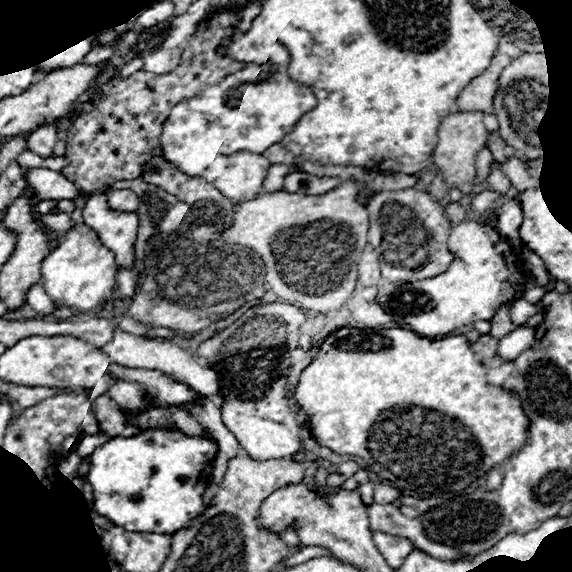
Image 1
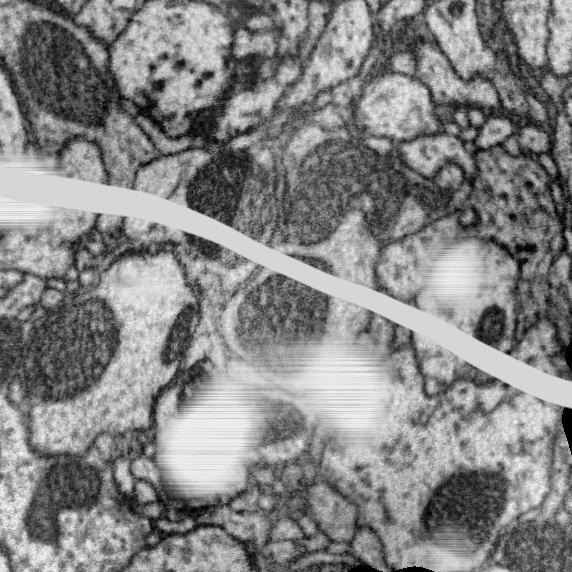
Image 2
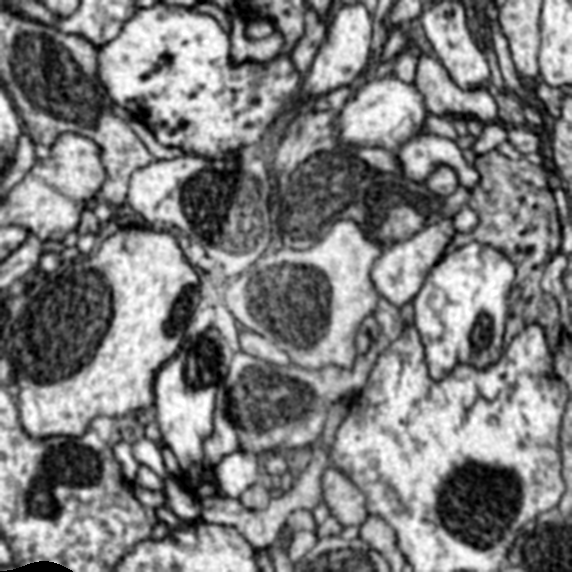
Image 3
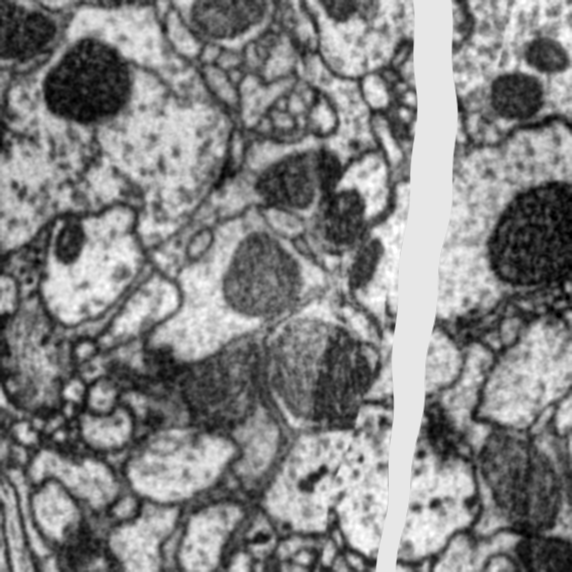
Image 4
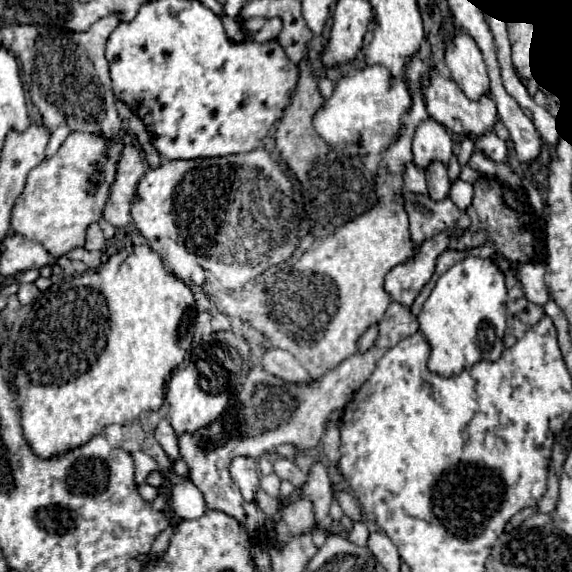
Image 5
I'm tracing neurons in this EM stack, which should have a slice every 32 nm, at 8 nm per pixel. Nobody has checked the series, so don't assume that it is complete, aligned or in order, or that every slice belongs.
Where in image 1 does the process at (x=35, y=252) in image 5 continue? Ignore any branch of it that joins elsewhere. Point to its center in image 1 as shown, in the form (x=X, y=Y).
(x=393, y=550)

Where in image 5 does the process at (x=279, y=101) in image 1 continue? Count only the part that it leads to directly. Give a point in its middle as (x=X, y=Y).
(x=465, y=317)

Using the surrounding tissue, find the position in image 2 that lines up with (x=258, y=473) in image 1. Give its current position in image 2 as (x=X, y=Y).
(x=127, y=160)

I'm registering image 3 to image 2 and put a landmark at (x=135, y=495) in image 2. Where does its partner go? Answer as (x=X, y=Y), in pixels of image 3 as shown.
(x=137, y=480)

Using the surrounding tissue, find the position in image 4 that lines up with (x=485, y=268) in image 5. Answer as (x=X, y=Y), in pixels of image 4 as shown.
(x=57, y=313)

